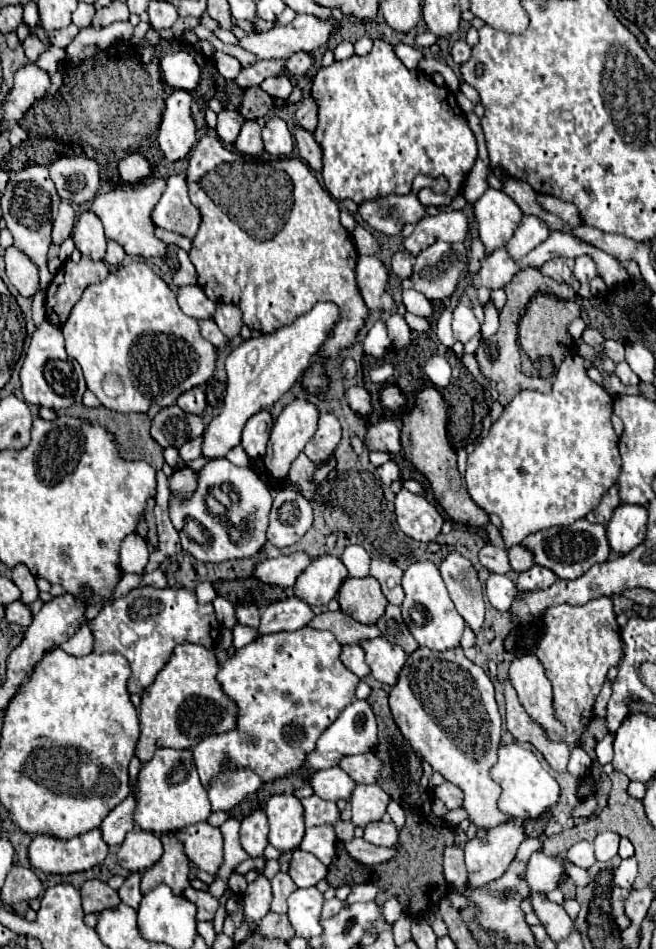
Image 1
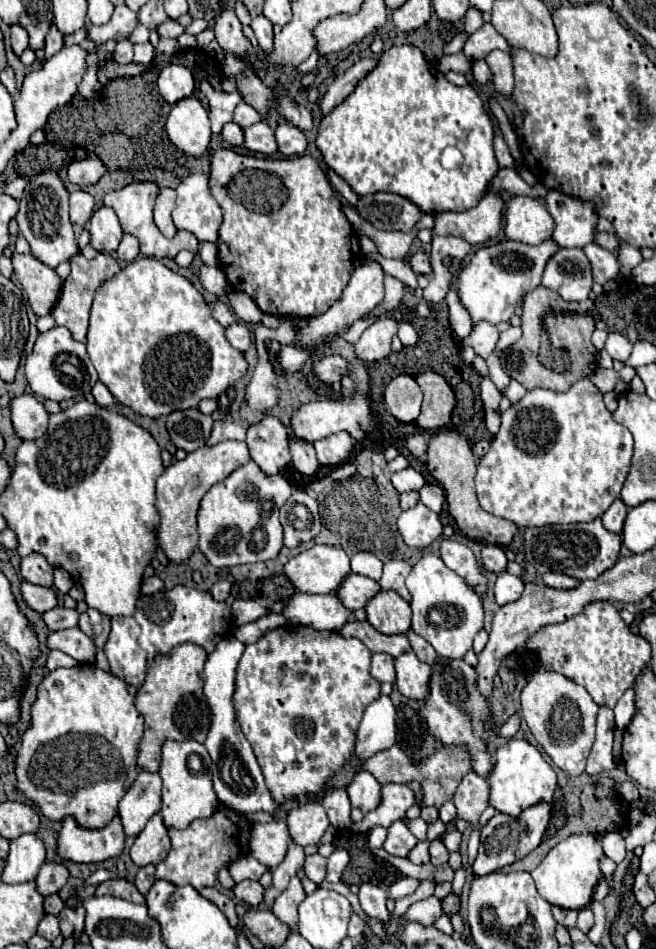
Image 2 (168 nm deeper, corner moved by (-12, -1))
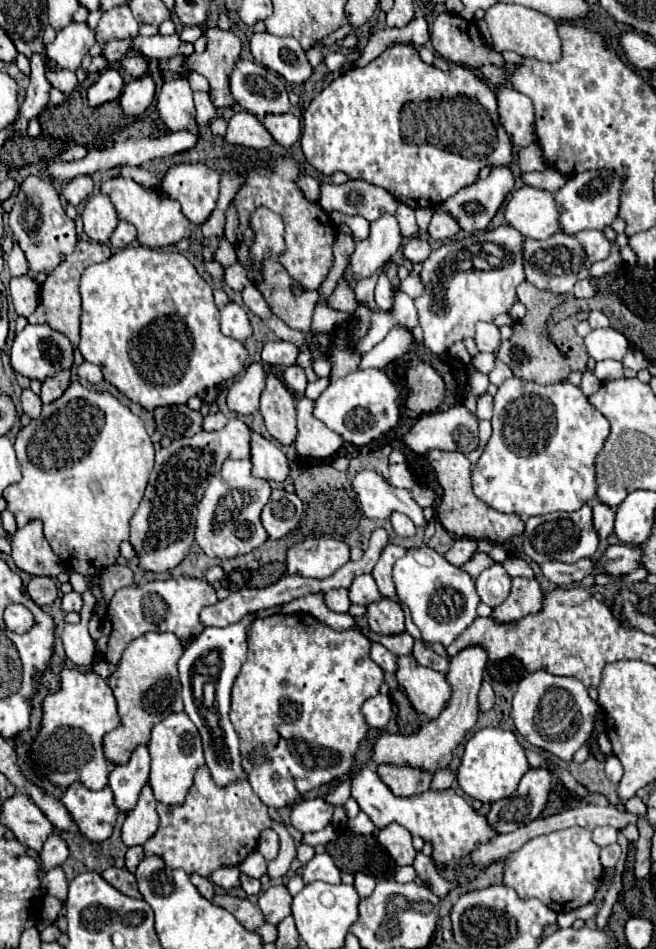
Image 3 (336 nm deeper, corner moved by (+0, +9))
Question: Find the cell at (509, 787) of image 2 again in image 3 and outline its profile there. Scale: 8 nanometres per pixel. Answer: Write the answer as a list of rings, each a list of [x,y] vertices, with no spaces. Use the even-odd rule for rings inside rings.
[[[483,728],[475,732],[465,744],[465,754],[457,768],[457,782],[467,796],[481,802],[497,802],[515,792],[527,770],[529,762],[525,750],[519,746],[513,732],[501,728]]]

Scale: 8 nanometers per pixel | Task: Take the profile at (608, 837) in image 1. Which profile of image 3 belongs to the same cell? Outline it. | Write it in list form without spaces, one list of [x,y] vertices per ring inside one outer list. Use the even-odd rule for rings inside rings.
[[[599,826],[593,830],[593,842],[599,844],[599,846],[607,846],[607,844],[613,844],[617,842],[617,830],[611,828],[611,826]]]

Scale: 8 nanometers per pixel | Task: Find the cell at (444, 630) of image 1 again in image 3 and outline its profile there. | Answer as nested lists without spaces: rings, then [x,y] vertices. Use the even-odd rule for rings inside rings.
[[[429,546],[407,550],[407,556],[395,562],[393,582],[397,596],[409,608],[415,626],[427,642],[449,646],[477,618],[477,606],[481,600],[473,578],[465,570],[447,564],[447,560]]]

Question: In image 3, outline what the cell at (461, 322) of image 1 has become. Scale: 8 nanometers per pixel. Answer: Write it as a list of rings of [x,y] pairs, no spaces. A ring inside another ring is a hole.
[[[487,322],[477,324],[475,342],[481,352],[497,352],[497,348],[501,346],[501,340],[503,340],[501,332],[495,324],[487,324]]]

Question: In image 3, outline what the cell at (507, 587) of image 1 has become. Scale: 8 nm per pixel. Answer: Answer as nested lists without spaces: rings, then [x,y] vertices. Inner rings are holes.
[[[491,564],[477,578],[477,592],[481,596],[481,602],[491,608],[499,606],[509,596],[509,590],[511,590],[511,576],[505,572],[501,564]]]

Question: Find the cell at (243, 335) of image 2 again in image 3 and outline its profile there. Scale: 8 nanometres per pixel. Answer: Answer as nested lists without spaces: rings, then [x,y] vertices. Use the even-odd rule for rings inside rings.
[[[229,302],[221,310],[221,332],[225,336],[231,336],[231,338],[239,340],[239,342],[245,342],[253,334],[249,318],[247,318],[245,310],[239,304]]]

